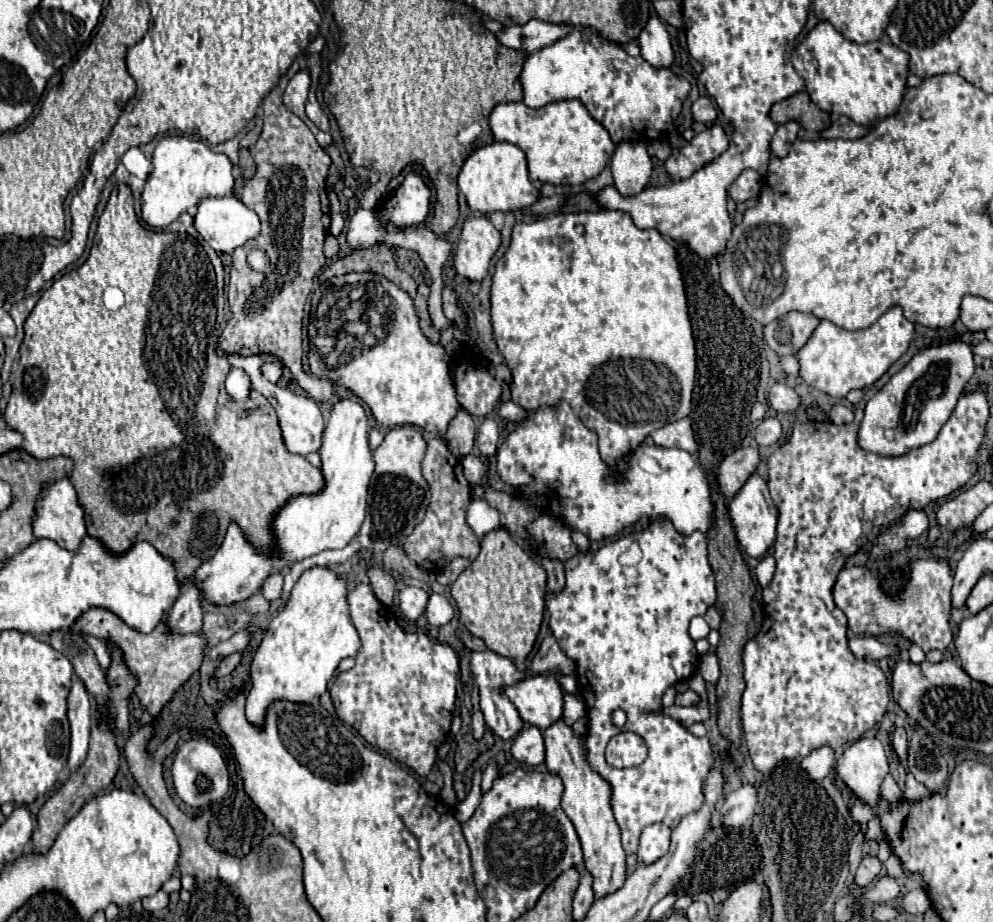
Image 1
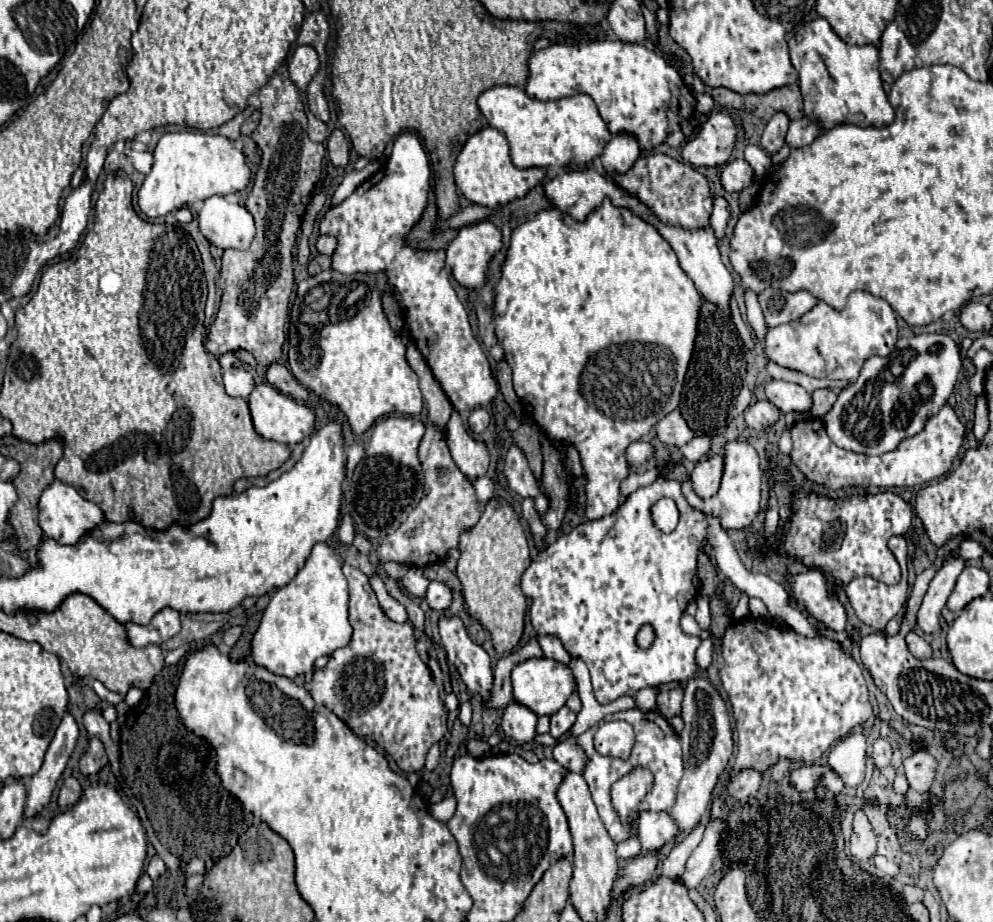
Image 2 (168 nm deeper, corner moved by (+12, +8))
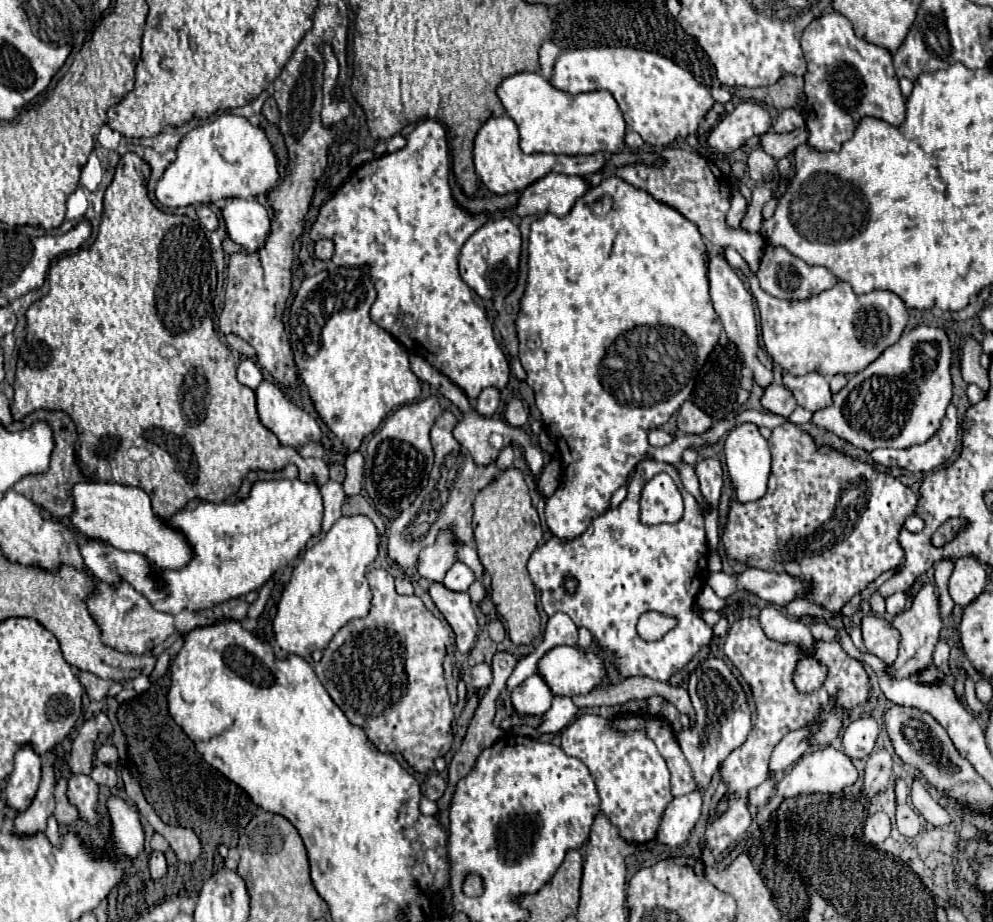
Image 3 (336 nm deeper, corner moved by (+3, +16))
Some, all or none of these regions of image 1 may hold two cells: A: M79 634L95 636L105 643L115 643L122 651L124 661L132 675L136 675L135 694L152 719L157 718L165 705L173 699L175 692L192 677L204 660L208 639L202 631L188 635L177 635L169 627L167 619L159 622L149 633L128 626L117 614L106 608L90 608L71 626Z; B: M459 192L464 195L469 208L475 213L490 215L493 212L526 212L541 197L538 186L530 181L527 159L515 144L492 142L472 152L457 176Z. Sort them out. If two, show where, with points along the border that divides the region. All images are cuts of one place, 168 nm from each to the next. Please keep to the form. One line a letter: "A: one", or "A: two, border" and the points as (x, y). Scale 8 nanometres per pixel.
A: one
B: one

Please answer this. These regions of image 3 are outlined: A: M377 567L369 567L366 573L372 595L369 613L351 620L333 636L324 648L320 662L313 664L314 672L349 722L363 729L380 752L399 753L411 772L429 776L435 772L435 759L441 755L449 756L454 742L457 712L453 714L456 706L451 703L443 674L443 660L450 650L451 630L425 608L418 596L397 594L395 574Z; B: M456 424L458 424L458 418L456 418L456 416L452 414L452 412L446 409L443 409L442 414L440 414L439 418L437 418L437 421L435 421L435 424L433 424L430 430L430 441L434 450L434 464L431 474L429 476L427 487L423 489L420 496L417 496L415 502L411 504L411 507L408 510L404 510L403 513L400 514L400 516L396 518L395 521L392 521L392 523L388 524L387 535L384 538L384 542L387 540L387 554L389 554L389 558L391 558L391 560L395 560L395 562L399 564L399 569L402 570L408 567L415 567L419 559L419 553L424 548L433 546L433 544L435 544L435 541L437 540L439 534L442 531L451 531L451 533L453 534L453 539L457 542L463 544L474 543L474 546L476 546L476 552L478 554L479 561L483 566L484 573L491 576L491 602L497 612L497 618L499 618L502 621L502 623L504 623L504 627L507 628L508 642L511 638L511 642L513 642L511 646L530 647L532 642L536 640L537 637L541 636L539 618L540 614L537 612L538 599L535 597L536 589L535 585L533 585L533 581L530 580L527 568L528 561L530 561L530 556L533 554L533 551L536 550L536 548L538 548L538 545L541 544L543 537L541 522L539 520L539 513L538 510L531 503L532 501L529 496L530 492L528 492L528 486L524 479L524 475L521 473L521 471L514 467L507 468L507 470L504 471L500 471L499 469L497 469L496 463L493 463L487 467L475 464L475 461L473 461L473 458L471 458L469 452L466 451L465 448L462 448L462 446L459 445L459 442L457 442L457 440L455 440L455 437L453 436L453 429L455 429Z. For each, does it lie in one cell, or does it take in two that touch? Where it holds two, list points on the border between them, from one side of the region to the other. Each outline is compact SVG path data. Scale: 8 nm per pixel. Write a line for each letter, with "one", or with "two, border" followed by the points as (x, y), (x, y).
A: one
B: two, border (500, 471), (496, 478), (474, 498), (471, 517), (473, 542)

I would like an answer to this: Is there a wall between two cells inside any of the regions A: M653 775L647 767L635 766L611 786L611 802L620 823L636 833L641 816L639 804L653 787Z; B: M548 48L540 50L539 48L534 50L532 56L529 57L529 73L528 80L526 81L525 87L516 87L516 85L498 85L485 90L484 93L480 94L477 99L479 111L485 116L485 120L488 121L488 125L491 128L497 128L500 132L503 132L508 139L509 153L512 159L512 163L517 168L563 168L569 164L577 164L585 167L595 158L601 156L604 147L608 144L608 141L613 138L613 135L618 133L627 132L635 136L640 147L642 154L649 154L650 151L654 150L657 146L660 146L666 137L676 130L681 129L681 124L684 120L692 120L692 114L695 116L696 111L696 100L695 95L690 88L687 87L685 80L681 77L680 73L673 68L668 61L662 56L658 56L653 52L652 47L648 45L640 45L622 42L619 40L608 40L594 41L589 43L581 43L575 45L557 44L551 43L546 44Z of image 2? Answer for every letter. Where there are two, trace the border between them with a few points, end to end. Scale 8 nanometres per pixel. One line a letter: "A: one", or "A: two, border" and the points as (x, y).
A: one
B: two, border (524, 88), (532, 98), (542, 100), (576, 93), (589, 95), (613, 134)

